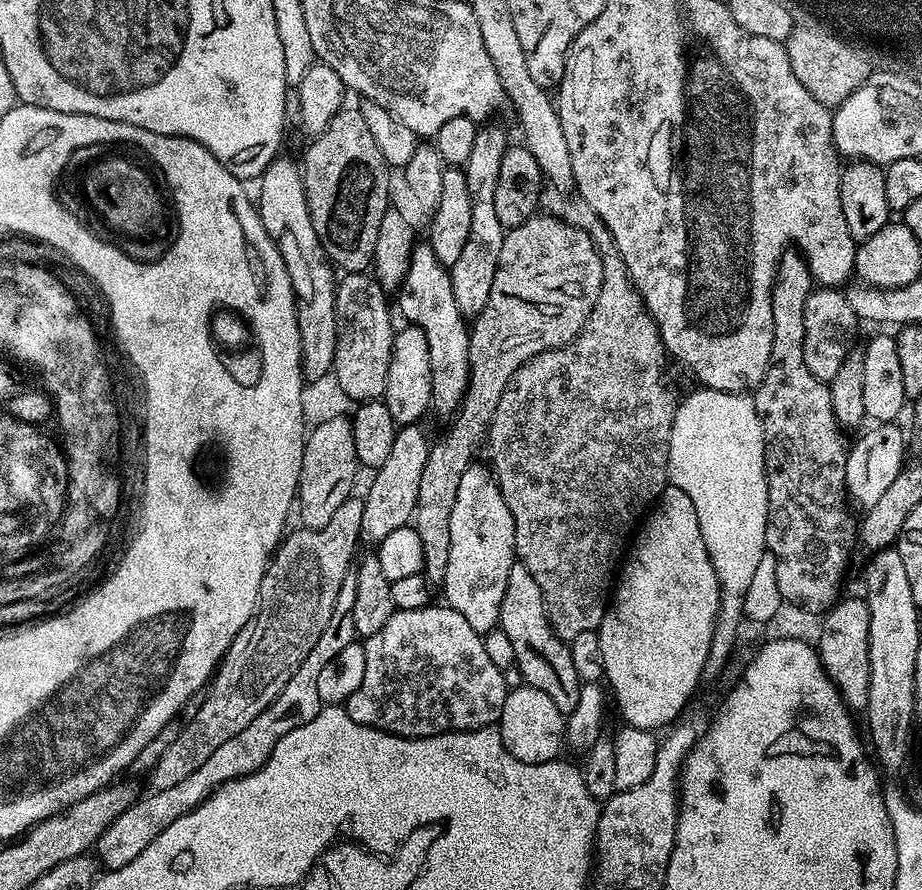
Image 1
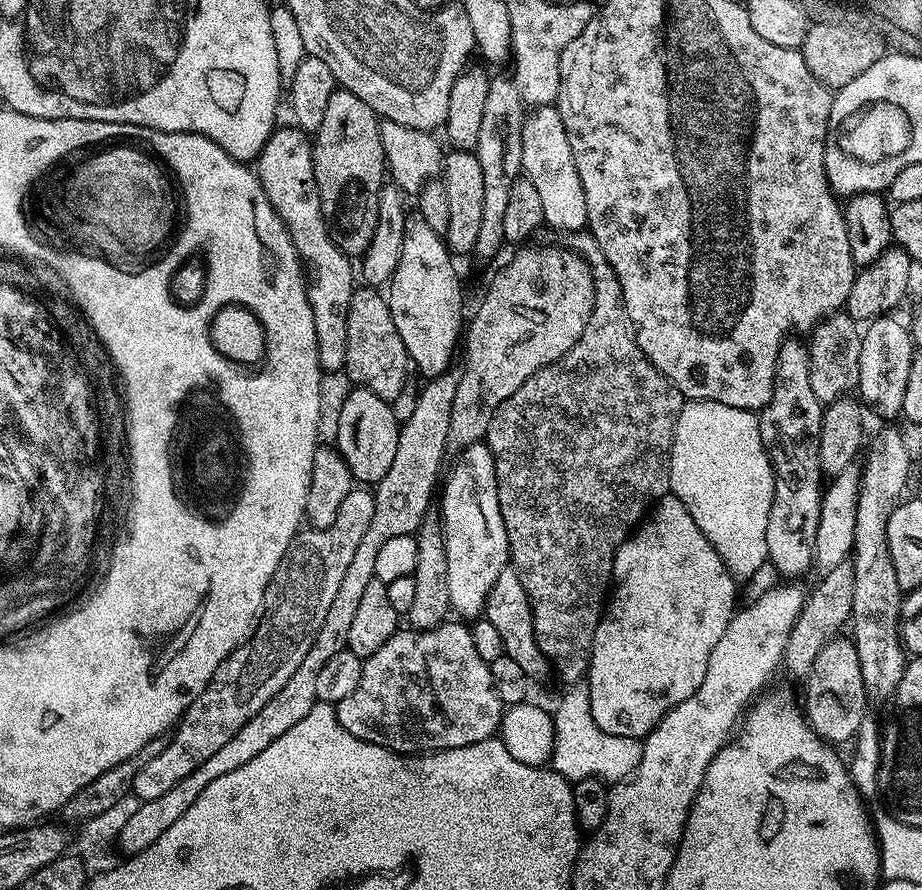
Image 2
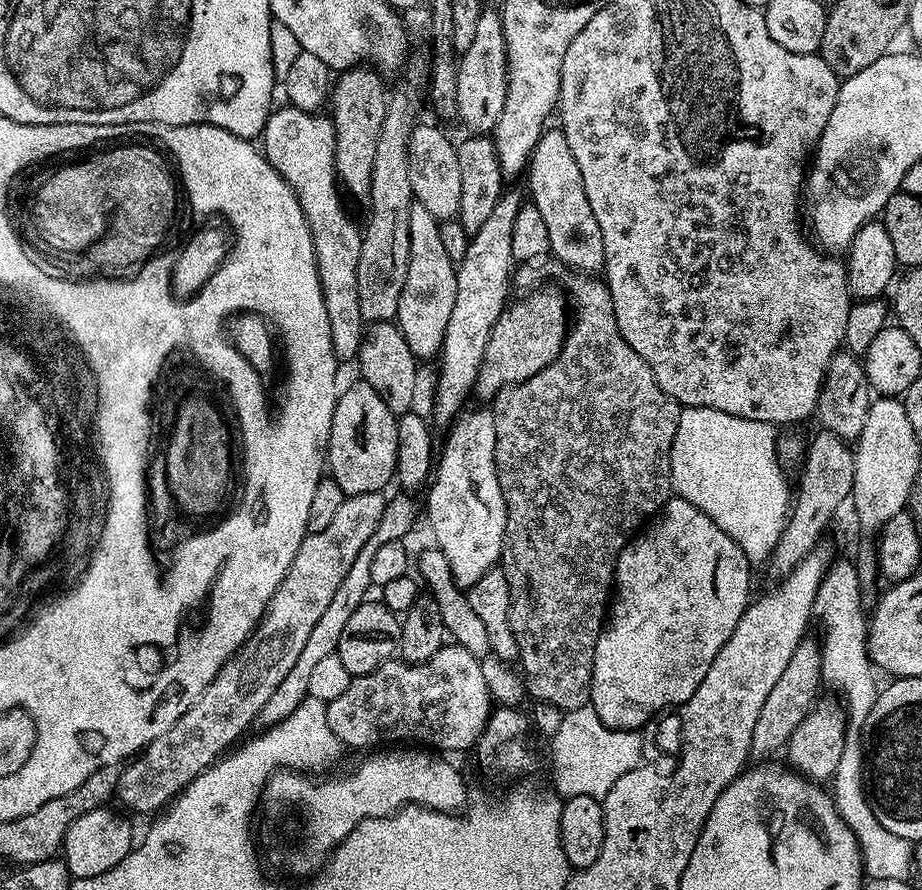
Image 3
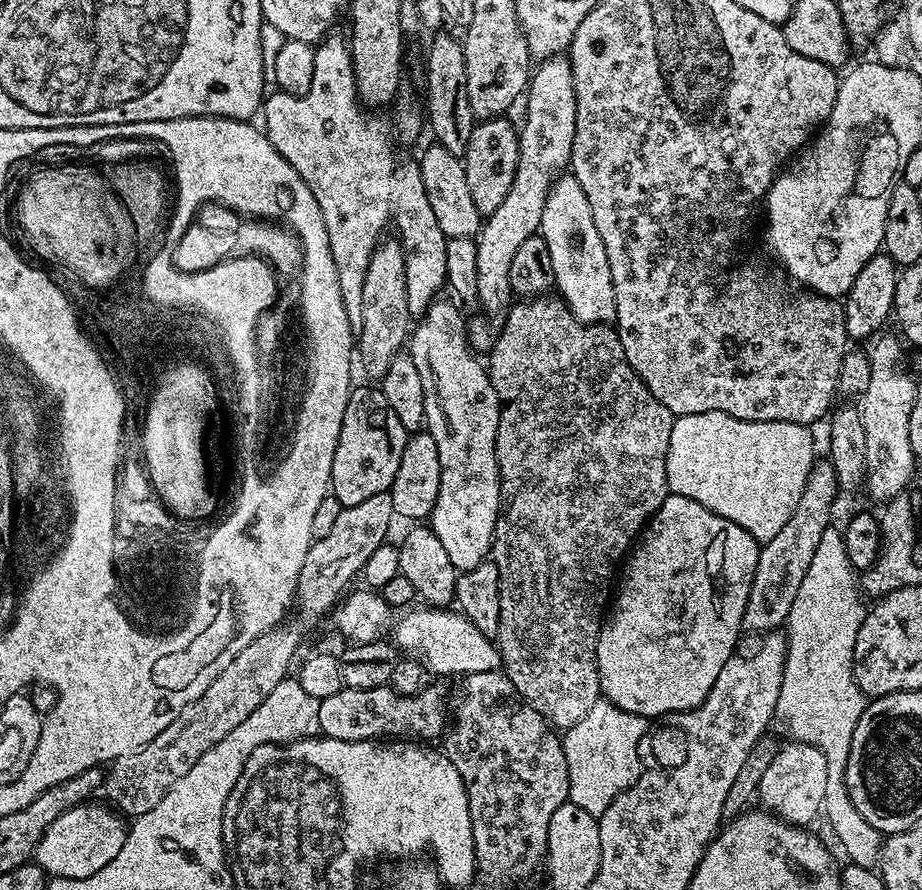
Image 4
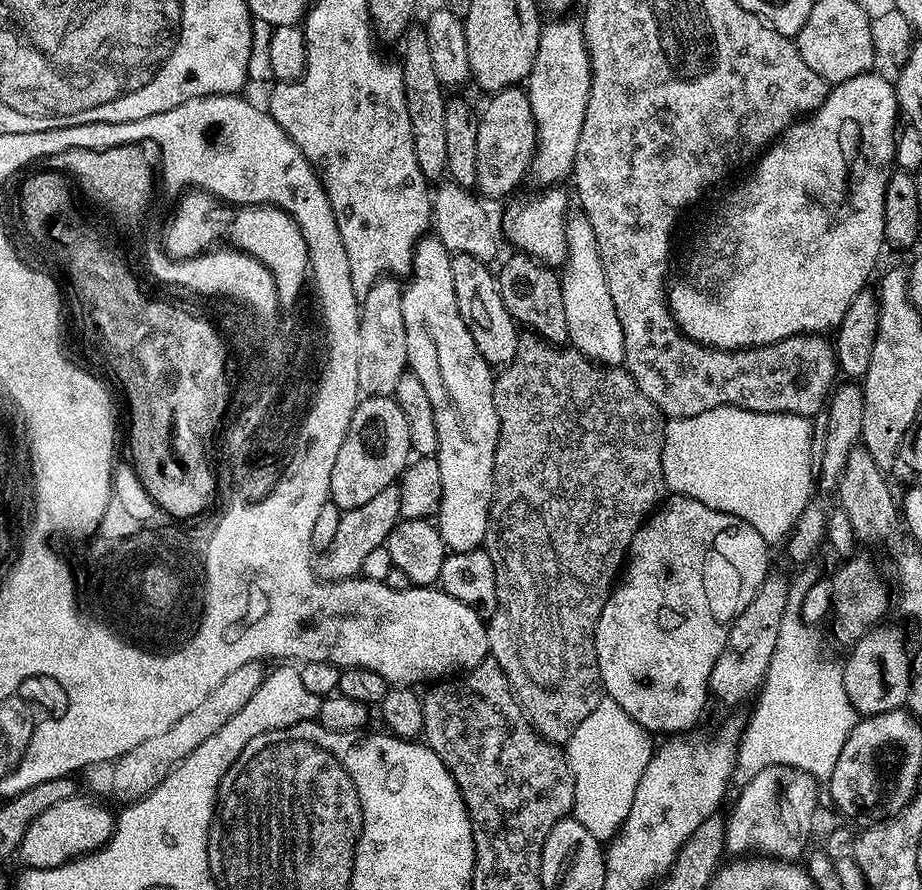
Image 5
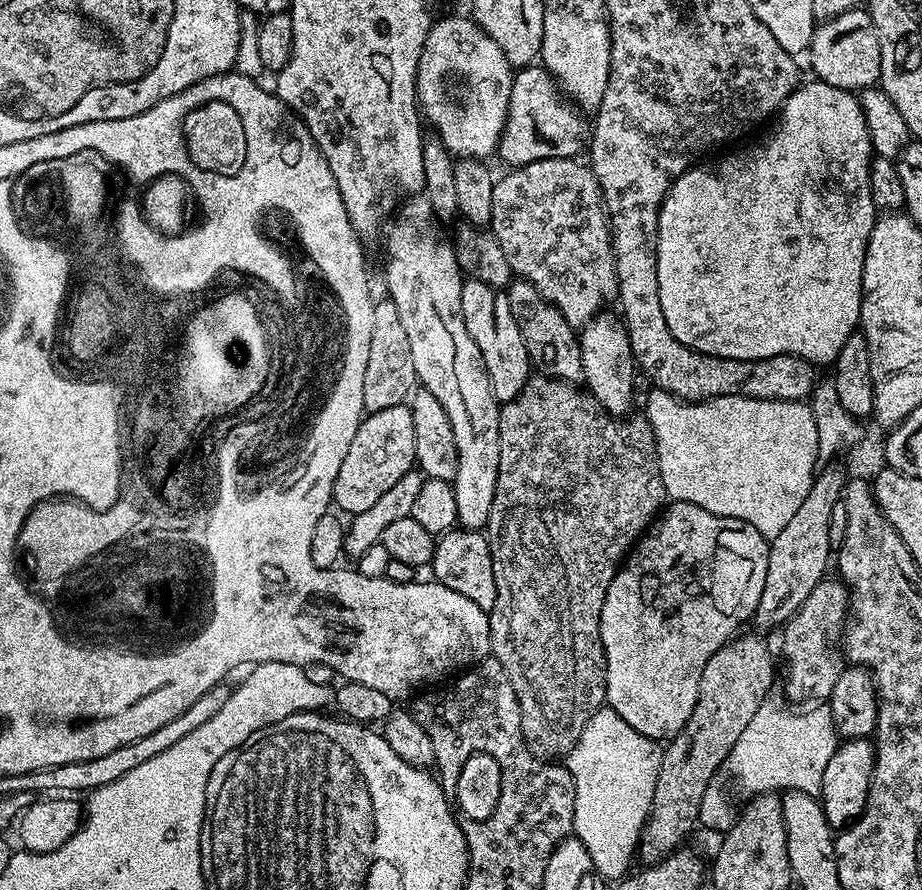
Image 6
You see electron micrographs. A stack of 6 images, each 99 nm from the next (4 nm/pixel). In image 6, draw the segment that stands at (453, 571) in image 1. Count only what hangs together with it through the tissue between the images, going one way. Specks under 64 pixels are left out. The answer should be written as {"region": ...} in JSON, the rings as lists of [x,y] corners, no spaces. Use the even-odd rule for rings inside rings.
{"region":[[[416,194],[405,200],[408,201],[399,205],[394,219],[386,228],[387,295],[394,306],[398,306],[402,327],[410,338],[410,354],[414,358],[417,381],[430,390],[438,402],[442,402],[442,410],[446,410],[450,426],[454,429],[458,470],[450,483],[457,503],[459,527],[480,530],[490,518],[490,506],[494,502],[498,482],[500,404],[490,390],[490,378],[482,362],[482,354],[474,338],[470,338],[462,318],[465,277],[456,261],[453,241],[444,237],[445,229],[433,216],[431,204],[423,195]]]}

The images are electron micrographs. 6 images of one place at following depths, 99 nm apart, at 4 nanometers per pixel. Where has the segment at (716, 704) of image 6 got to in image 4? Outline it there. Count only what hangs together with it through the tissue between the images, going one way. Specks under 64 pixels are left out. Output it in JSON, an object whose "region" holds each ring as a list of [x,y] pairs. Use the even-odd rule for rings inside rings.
{"region":[[[827,458],[817,459],[806,478],[802,498],[798,498],[798,506],[794,506],[794,514],[787,520],[786,526],[774,534],[774,538],[763,541],[758,554],[758,566],[754,570],[754,582],[750,586],[750,598],[746,598],[742,625],[745,633],[775,632],[787,621],[790,606],[794,606],[794,598],[798,598],[802,578],[806,578],[806,569],[814,559],[814,549],[823,532],[833,523],[832,503],[836,496],[838,489],[832,461]]]}

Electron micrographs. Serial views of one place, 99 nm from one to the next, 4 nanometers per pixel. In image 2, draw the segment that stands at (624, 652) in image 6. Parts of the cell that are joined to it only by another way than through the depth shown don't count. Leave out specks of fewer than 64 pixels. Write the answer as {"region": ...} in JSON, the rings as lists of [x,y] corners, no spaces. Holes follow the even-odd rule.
{"region":[[[669,494],[656,501],[647,519],[633,531],[627,540],[622,542],[622,546],[618,546],[612,567],[611,587],[610,595],[606,600],[606,607],[592,639],[592,656],[588,659],[588,671],[586,673],[588,686],[586,703],[598,730],[626,738],[643,738],[647,736],[651,728],[656,727],[659,720],[671,708],[678,706],[678,702],[686,702],[686,698],[690,698],[694,694],[694,690],[698,690],[698,686],[702,686],[702,678],[706,674],[706,662],[710,662],[710,653],[714,650],[714,645],[718,643],[718,638],[722,638],[732,613],[737,611],[736,587],[738,587],[738,581],[728,571],[727,566],[722,562],[722,558],[714,550],[712,543],[702,534],[702,530],[698,530],[694,518],[690,518],[686,506],[678,497]]]}

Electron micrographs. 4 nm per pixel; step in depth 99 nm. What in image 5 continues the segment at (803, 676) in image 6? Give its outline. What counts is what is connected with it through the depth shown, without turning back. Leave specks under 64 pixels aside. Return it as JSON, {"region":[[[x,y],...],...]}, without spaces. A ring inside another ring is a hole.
{"region":[[[864,556],[848,558],[828,581],[818,582],[812,587],[811,595],[825,600],[832,607],[832,636],[840,644],[851,646],[861,640],[867,632],[881,623],[888,610],[888,592],[876,573],[876,568],[868,564]],[[857,559],[857,560],[856,560]],[[856,560],[856,561],[855,561]]]}

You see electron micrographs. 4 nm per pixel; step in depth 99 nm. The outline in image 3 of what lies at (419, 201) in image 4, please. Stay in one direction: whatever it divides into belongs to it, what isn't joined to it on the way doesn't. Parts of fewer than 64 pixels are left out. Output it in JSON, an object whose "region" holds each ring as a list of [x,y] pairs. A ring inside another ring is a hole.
{"region":[[[291,106],[277,107],[264,123],[262,151],[280,177],[294,190],[302,206],[302,214],[312,235],[310,252],[316,262],[326,302],[326,318],[330,318],[330,338],[334,342],[337,361],[355,361],[366,335],[365,321],[360,319],[356,267],[360,253],[361,229],[348,217],[340,201],[341,189],[336,179],[334,146],[336,135],[327,115],[303,112]],[[413,203],[410,210],[411,262],[408,264],[409,286],[405,289],[404,302],[396,311],[396,325],[406,338],[410,350],[418,360],[439,357],[440,347],[446,338],[446,325],[454,310],[456,293],[456,264],[442,247],[440,221],[426,210],[426,206]]]}

